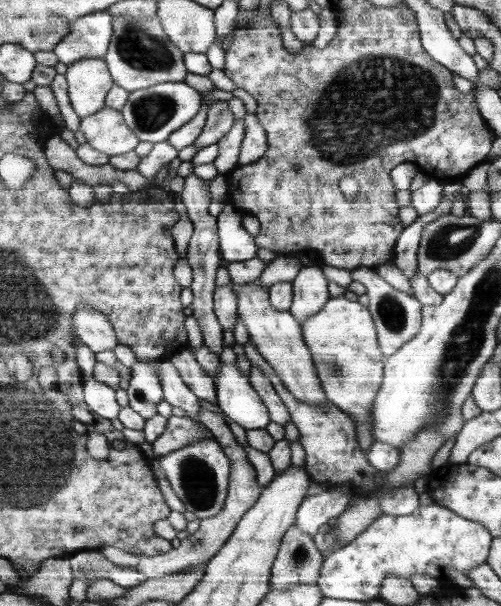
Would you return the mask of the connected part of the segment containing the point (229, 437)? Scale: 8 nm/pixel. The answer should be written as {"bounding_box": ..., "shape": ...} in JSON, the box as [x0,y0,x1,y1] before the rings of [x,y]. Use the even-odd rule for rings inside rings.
{"bounding_box":[98,408,263,578],"shape":[[[200,408],[198,421],[212,433],[212,437],[214,437],[215,441],[220,444],[222,451],[229,459],[231,470],[229,475],[228,493],[224,507],[222,507],[222,510],[216,515],[199,520],[199,528],[194,533],[191,533],[182,539],[178,548],[172,548],[168,553],[148,557],[144,554],[132,554],[130,552],[122,551],[117,547],[111,547],[111,545],[104,549],[98,549],[98,552],[100,552],[108,561],[111,561],[115,566],[132,567],[140,570],[148,578],[164,577],[178,572],[185,572],[186,568],[195,568],[208,561],[211,557],[214,557],[215,553],[227,543],[228,539],[234,535],[234,531],[238,527],[239,521],[246,515],[247,511],[256,504],[256,501],[258,501],[259,497],[262,495],[263,486],[259,485],[258,471],[246,457],[246,451],[236,441],[229,426],[223,420],[223,417]]]}

